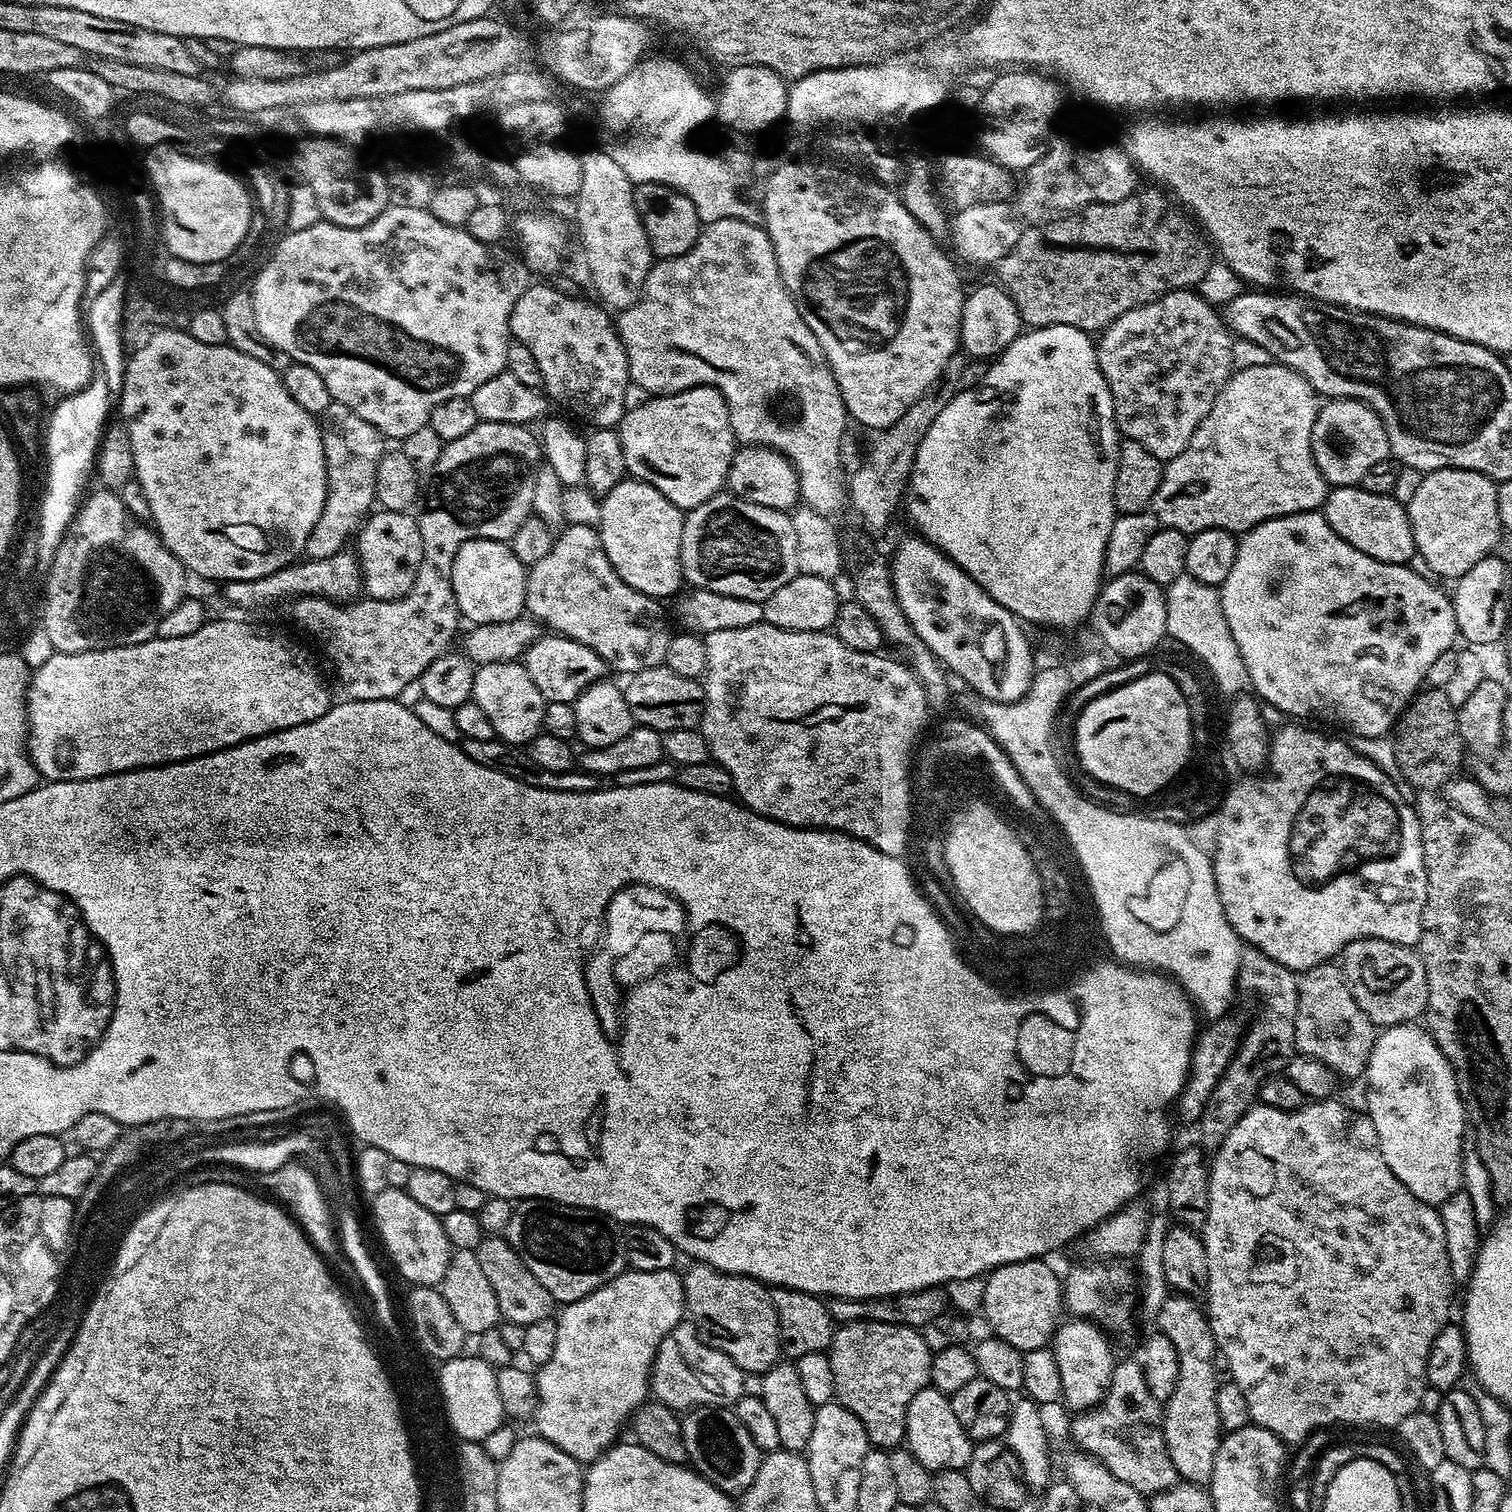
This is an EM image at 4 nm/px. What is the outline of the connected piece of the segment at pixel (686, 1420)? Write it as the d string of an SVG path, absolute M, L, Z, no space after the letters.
M693 1408L683 1413L680 1425L688 1455L687 1463L702 1478L711 1480L714 1487L733 1498L739 1497L750 1482L754 1482L762 1453L758 1446L754 1446L754 1438L750 1438L746 1426L738 1422L735 1411Z

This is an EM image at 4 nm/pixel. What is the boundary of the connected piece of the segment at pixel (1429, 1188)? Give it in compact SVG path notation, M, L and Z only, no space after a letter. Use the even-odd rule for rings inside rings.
M1419 1023L1396 1024L1377 1035L1376 1044L1368 1059L1368 1108L1374 1130L1386 1158L1386 1166L1394 1170L1398 1182L1422 1202L1439 1206L1456 1192L1461 1191L1463 1174L1463 1142L1466 1116L1462 1112L1460 1091L1456 1085L1456 1072L1452 1063L1442 1054L1432 1033Z

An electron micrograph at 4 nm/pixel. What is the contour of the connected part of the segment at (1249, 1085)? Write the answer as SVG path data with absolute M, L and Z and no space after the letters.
M1251 946L1245 947L1240 953L1240 965L1236 975L1236 987L1248 992L1256 992L1260 999L1260 1017L1253 1024L1247 1025L1244 1038L1236 1057L1226 1066L1218 1086L1210 1094L1198 1121L1200 1128L1199 1147L1215 1150L1222 1146L1226 1134L1234 1130L1234 1126L1257 1103L1260 1087L1270 1076L1283 1073L1293 1056L1297 1055L1296 1039L1294 1038L1294 1022L1298 1014L1298 983L1297 973L1292 969L1274 962L1262 950Z

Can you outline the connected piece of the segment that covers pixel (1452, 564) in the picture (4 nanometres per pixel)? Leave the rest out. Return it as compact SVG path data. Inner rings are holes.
M1443 468L1421 475L1418 491L1406 505L1416 543L1416 555L1426 558L1437 578L1460 579L1470 566L1493 555L1502 539L1498 516L1497 481L1486 474L1461 468Z

